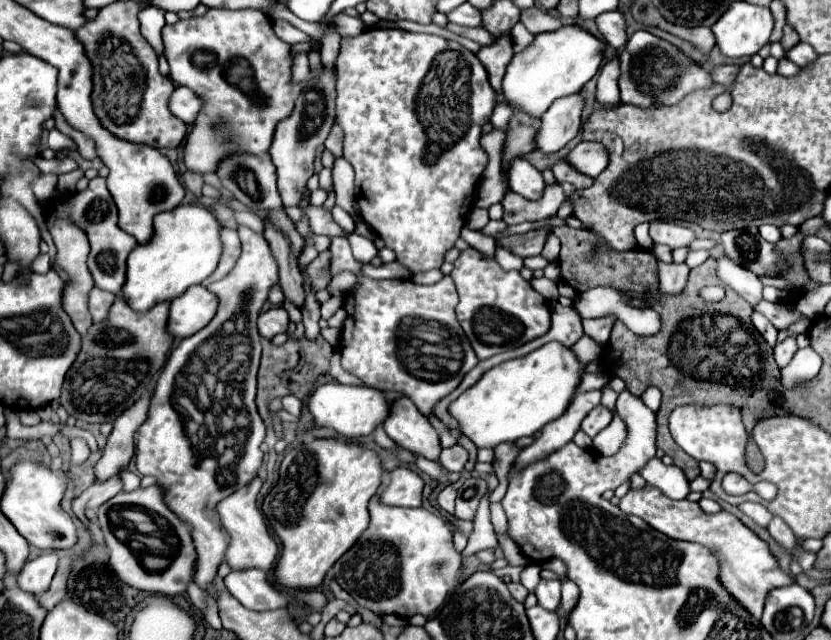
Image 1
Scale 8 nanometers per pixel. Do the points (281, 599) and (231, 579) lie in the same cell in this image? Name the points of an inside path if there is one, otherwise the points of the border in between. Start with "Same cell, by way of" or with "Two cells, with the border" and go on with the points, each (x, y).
Same cell, by way of (240, 577)

